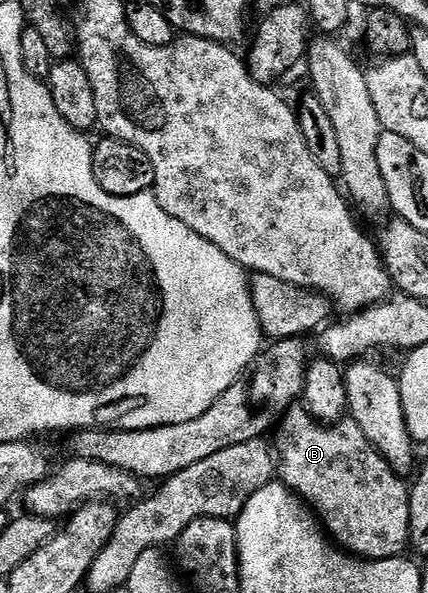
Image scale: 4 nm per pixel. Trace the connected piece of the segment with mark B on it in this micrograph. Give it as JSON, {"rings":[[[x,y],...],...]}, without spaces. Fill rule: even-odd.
{"rings":[[[295,405],[282,416],[277,424],[278,443],[276,442],[276,475],[277,478],[289,487],[303,503],[309,505],[315,516],[320,520],[323,528],[332,536],[333,542],[339,548],[345,549],[349,554],[364,559],[397,559],[407,554],[410,545],[410,488],[407,480],[390,468],[388,461],[378,452],[372,445],[372,441],[368,441],[368,437],[364,437],[364,429],[360,429],[360,425],[356,425],[356,421],[349,417],[343,417],[337,423],[327,424],[319,423],[306,410],[305,406]]]}

